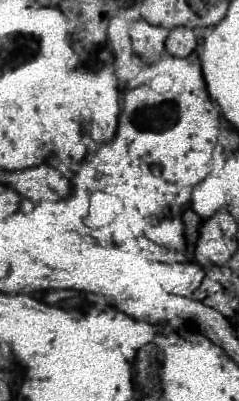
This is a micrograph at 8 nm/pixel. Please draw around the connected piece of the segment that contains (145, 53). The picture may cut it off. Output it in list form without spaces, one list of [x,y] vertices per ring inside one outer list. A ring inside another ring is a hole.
[[[136,20],[130,26],[130,32],[128,34],[132,38],[134,52],[140,58],[144,58],[148,62],[156,62],[162,56],[162,52],[164,52],[164,40],[168,36],[168,30],[166,28],[148,24],[146,20]]]

